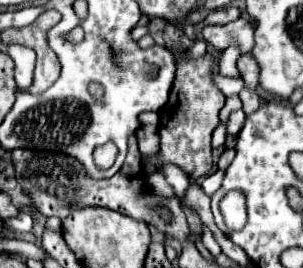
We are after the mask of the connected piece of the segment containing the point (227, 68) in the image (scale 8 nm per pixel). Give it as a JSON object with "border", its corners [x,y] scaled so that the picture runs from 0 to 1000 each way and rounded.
{"border":[[[789,168],[749,175],[749,183],[729,198],[729,213],[723,213],[723,272],[729,272],[736,287],[789,287],[782,228],[789,228],[795,205],[802,205],[802,198],[795,198]]]}

